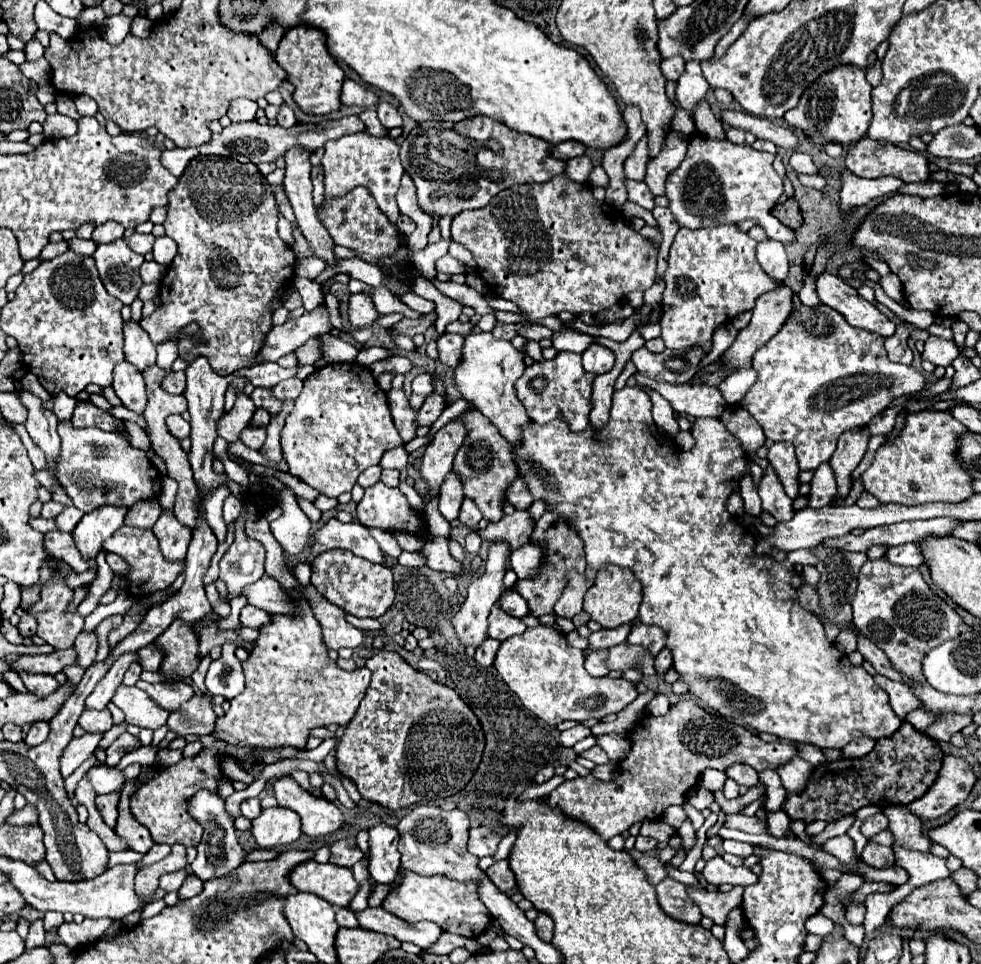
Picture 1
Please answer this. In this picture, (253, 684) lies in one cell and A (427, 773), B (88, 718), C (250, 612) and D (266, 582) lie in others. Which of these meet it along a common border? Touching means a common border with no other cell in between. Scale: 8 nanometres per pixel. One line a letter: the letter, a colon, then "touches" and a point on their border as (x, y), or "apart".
A: touches (361, 699)
B: apart
C: touches (265, 623)
D: touches (291, 602)

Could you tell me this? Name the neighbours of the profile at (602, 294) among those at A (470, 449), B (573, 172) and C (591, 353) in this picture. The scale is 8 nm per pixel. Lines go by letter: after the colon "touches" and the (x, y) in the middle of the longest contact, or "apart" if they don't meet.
A: apart
B: touches (575, 181)
C: apart

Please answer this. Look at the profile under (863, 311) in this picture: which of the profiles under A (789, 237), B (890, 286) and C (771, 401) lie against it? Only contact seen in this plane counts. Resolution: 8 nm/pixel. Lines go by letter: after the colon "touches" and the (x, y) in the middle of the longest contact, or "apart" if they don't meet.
A: apart
B: apart
C: touches (849, 323)

